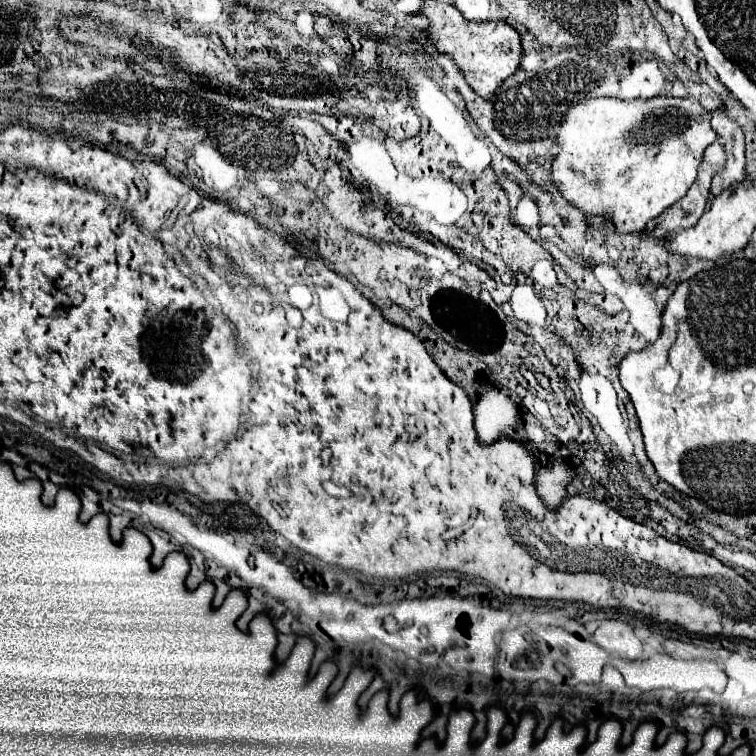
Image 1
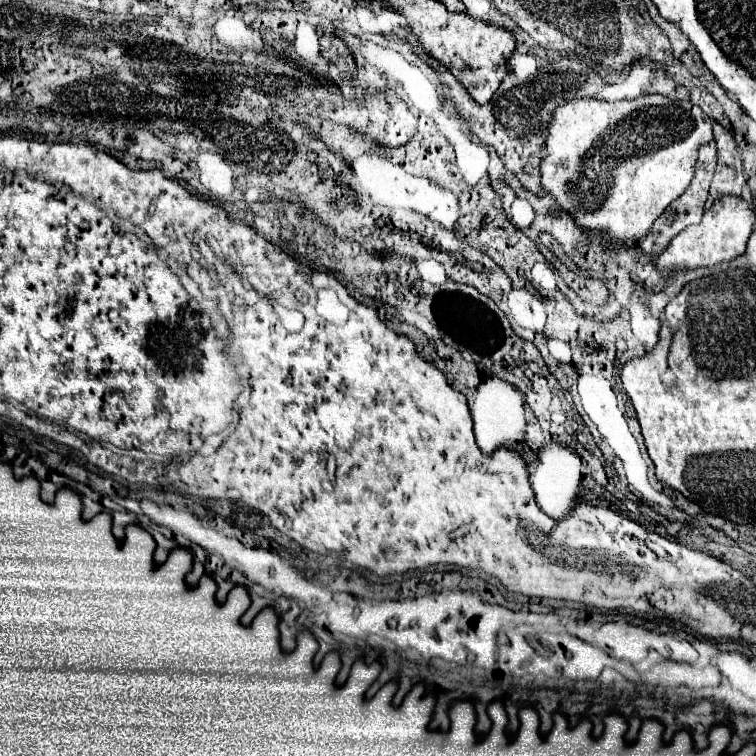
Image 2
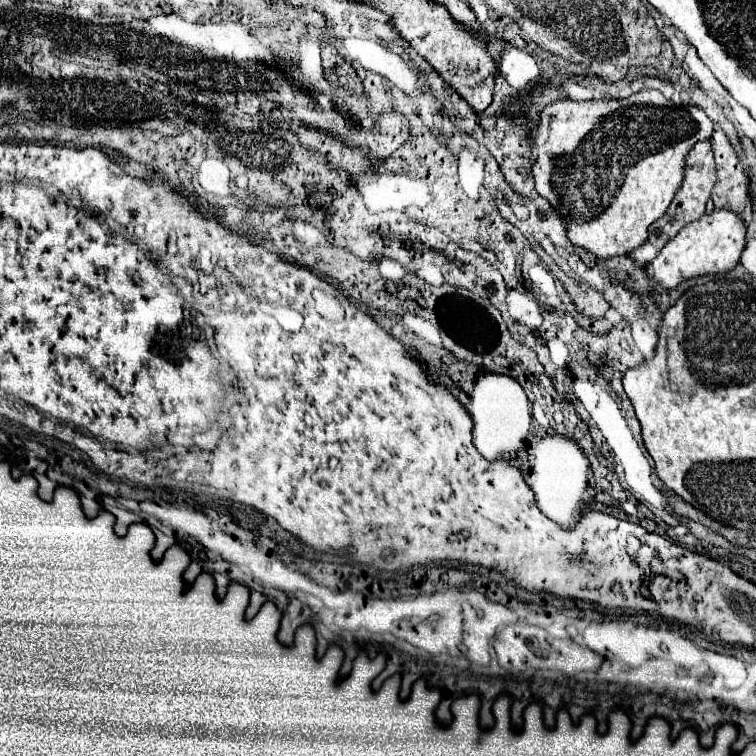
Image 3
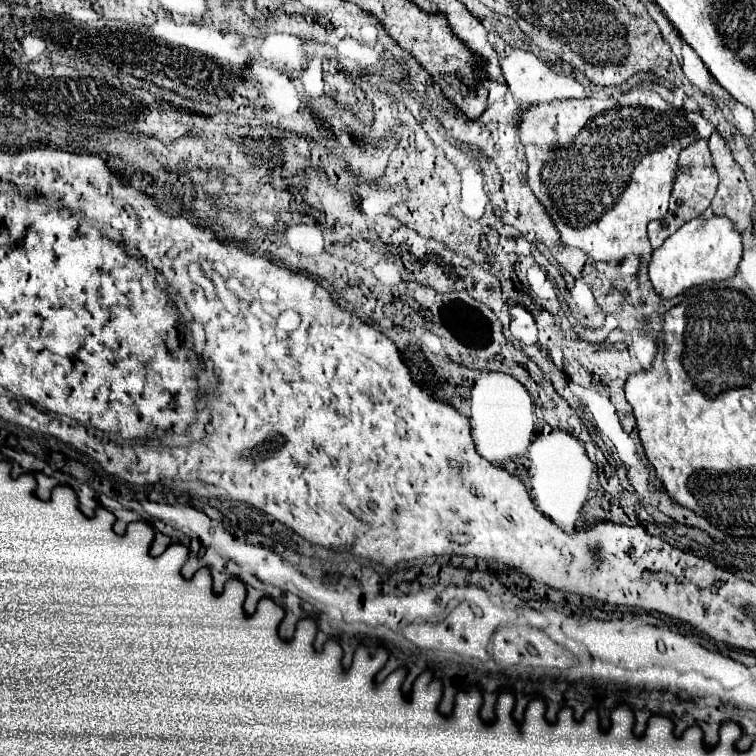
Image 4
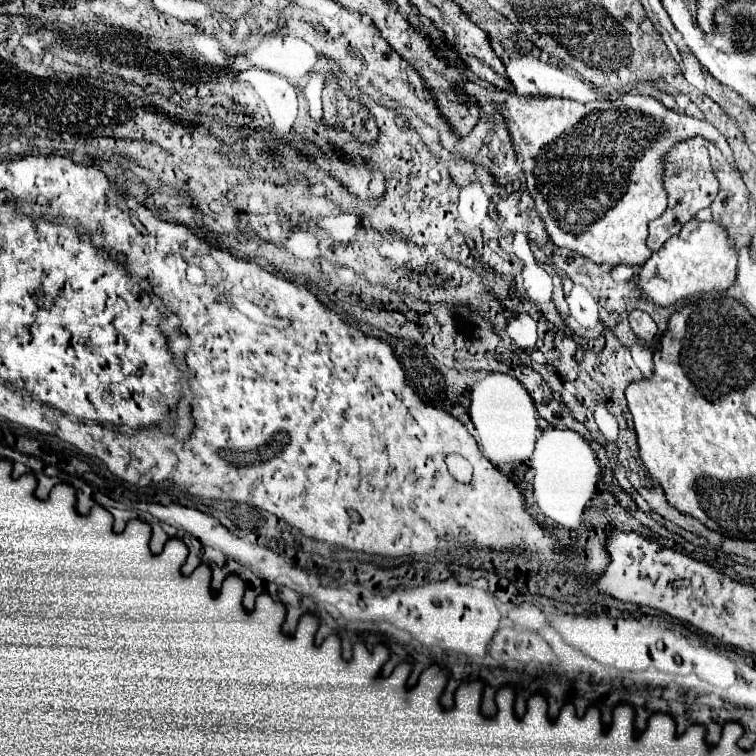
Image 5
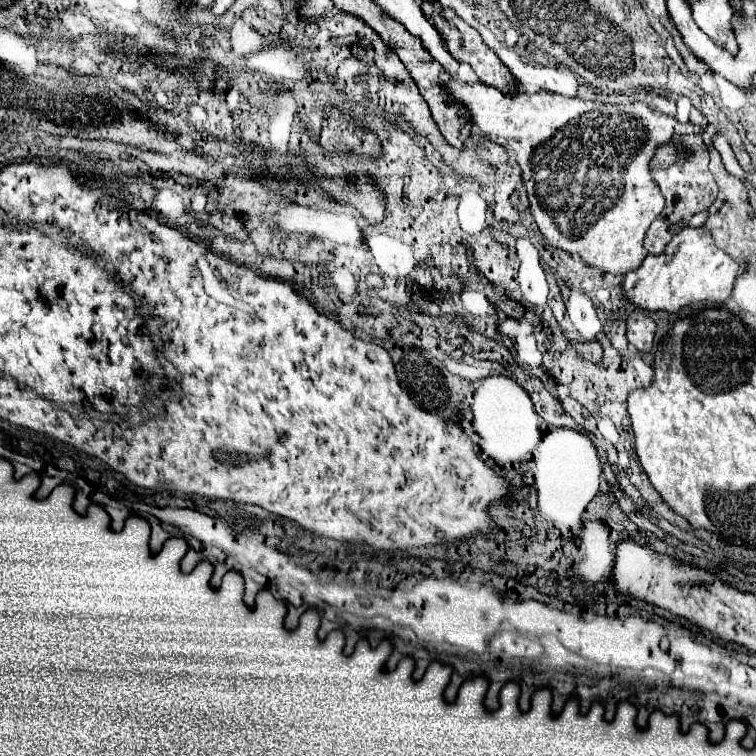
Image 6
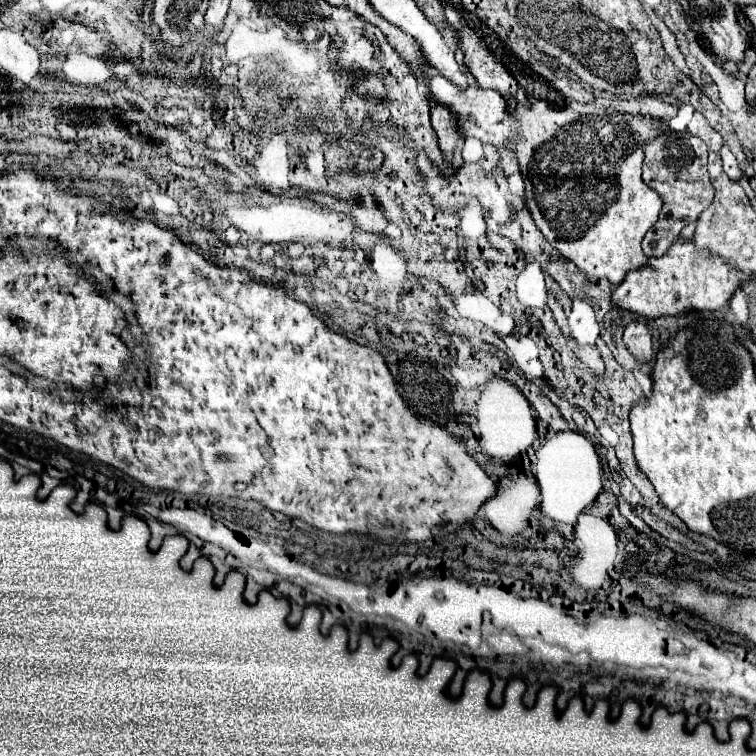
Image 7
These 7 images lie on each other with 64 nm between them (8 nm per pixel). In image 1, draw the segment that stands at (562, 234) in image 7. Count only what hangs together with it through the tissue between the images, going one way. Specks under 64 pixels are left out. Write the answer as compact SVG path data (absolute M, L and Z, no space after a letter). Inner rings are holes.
M656 96L650 100L582 100L564 114L556 136L558 152L552 160L550 180L554 188L584 216L606 218L614 224L618 234L640 234L646 230L650 220L660 216L688 192L696 180L702 152L714 140L716 132L710 126L710 114L690 98Z

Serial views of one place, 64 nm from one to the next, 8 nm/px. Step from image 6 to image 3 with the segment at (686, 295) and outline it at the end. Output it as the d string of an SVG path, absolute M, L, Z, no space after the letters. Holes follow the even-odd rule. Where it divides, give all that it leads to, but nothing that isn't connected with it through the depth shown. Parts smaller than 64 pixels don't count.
M714 210L712 214L704 214L700 220L694 220L690 224L686 224L654 258L652 266L652 276L656 282L660 282L666 290L676 290L682 282L690 280L690 278L698 278L698 276L716 276L720 272L730 272L736 268L736 264L740 262L740 254L744 250L744 222L728 210Z

